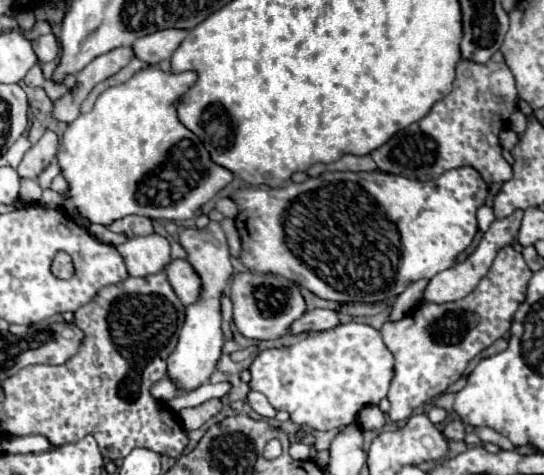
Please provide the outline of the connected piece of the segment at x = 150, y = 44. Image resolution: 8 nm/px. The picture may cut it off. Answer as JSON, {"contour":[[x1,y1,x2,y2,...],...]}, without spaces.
{"contour":[[163,29,159,33,151,33,133,43,135,57,145,61,147,65,159,65,163,59,169,59,173,51,185,39,185,29]]}

